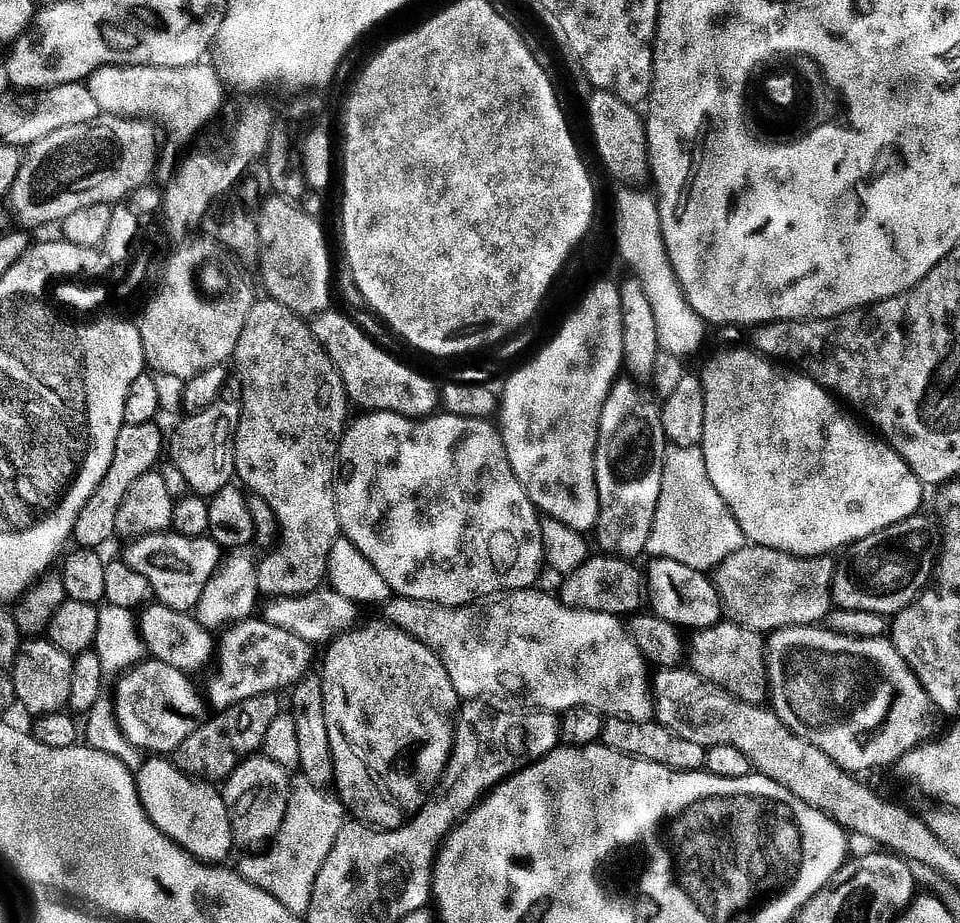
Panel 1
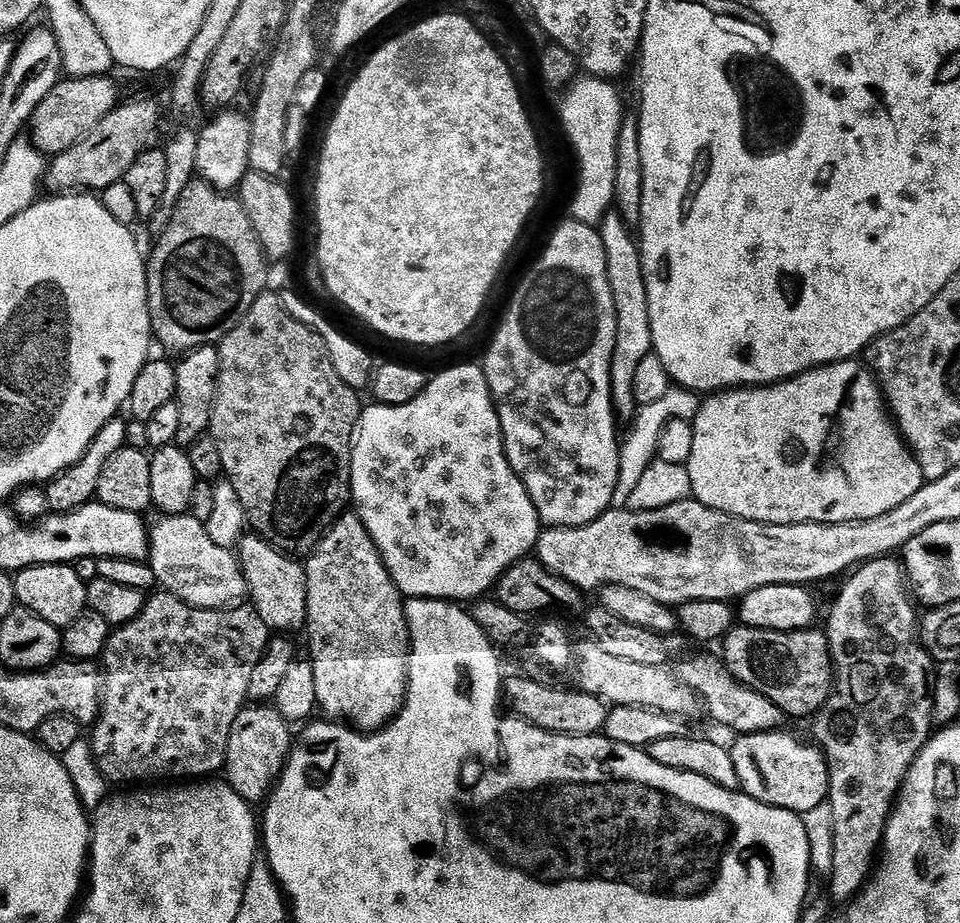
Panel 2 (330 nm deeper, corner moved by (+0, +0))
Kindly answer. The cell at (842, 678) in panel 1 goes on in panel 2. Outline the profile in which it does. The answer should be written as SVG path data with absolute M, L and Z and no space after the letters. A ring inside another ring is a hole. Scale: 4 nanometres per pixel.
M733 627L722 641L722 659L743 684L766 694L789 717L815 717L832 695L834 665L823 631L779 632L769 628Z

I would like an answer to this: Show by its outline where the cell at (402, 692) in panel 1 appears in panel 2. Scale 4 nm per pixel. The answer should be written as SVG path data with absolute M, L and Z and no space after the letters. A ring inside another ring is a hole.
M345 514L335 520L307 557L304 572L308 576L306 633L308 648L312 651L314 694L319 711L333 721L347 722L360 730L384 727L399 714L408 693L410 641L408 619L404 617L406 600L388 573L388 567L359 515Z

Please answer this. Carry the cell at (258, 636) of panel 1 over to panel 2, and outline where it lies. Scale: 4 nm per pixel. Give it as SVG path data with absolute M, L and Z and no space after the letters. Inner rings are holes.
M160 590L157 596L149 595L144 601L144 608L140 613L137 614L131 621L126 624L121 624L113 631L112 635L108 638L108 644L104 648L104 654L102 657L102 675L104 677L104 686L102 689L102 703L100 705L100 715L96 717L94 721L94 727L91 729L92 736L90 735L90 743L94 755L96 755L96 762L98 767L100 767L101 774L105 777L108 782L113 785L124 784L127 780L140 780L136 782L148 782L151 776L172 776L168 778L208 778L213 774L219 773L224 767L226 762L226 754L228 753L228 743L230 742L230 730L234 726L234 718L238 718L238 714L246 706L246 701L248 700L248 691L250 690L250 678L254 678L254 666L258 666L258 662L262 658L262 654L266 650L268 641L270 639L270 630L266 626L266 622L262 622L262 618L253 610L251 607L245 606L245 608L240 608L244 606L236 606L231 610L228 608L196 608L193 604L188 604L185 600L180 600L175 596L174 593L167 590Z

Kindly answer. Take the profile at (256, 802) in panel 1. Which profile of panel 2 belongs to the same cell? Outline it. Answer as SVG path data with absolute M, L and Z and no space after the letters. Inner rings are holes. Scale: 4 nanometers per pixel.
M268 702L249 703L238 714L238 718L234 718L234 726L230 730L228 753L222 769L223 775L228 775L225 776L226 783L249 804L263 805L270 789L288 764L293 743L293 729L276 707Z

